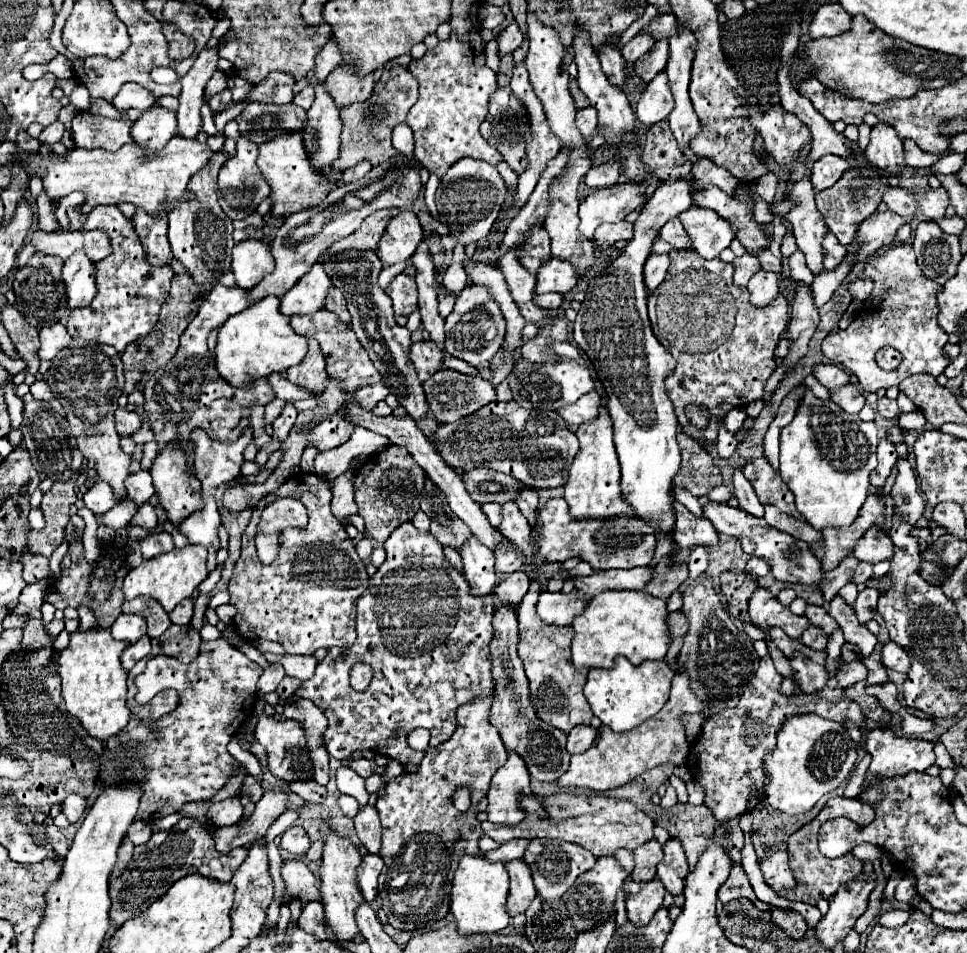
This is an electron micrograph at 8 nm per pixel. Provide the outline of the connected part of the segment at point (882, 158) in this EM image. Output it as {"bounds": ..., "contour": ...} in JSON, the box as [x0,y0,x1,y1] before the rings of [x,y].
{"bounds":[863,123,907,175],"contour":[[[885,123],[871,129],[871,143],[863,155],[869,167],[877,167],[889,175],[901,175],[907,167],[901,139],[897,137],[895,129]]]}

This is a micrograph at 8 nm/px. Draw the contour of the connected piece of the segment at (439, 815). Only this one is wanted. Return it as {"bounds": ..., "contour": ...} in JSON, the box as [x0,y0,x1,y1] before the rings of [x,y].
{"bounds":[377,695,507,931],"contour":[[[493,695],[475,697],[471,703],[465,703],[457,711],[457,729],[453,737],[441,743],[435,749],[429,749],[419,765],[417,773],[405,773],[393,779],[385,793],[377,799],[377,811],[381,817],[381,849],[379,855],[385,861],[385,867],[379,875],[379,897],[383,901],[381,909],[389,917],[389,925],[401,931],[417,931],[443,919],[449,913],[451,905],[451,881],[455,867],[463,855],[479,855],[479,839],[483,837],[481,823],[473,813],[457,811],[449,795],[459,787],[469,787],[471,795],[487,795],[493,773],[507,761],[507,749],[499,739],[499,731],[489,723]]]}

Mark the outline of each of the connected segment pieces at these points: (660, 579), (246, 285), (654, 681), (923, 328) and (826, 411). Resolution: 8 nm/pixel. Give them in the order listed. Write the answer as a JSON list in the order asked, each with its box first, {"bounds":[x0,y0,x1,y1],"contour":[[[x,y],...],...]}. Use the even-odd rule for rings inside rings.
[{"bounds":[645,549,691,599],"contour":[[[679,549],[679,557],[683,559],[683,567],[671,567],[671,559],[663,557],[661,563],[655,567],[653,581],[645,587],[645,591],[653,597],[669,599],[669,595],[689,577],[689,569],[687,569],[689,555],[691,555],[691,551],[681,551]]]},{"bounds":[231,241,275,291],"contour":[[[241,241],[233,247],[231,271],[235,275],[237,287],[249,291],[275,267],[273,255],[263,241]]]},{"bounds":[583,657,673,731],"contour":[[[617,657],[613,669],[589,671],[583,693],[591,705],[591,711],[595,713],[595,717],[599,717],[603,725],[611,727],[613,731],[629,731],[661,711],[661,707],[669,699],[671,679],[673,671],[669,671],[665,661],[651,661],[633,667],[625,657]]]},{"bounds":[821,243,949,393],"contour":[[[907,243],[898,244],[875,257],[865,265],[863,279],[873,281],[871,299],[863,303],[855,323],[851,323],[845,331],[829,333],[825,337],[821,345],[823,355],[845,365],[859,379],[861,389],[867,393],[899,385],[905,379],[903,377],[915,373],[929,373],[933,377],[941,375],[949,365],[949,357],[943,351],[949,335],[937,323],[937,293],[943,287],[919,271],[913,247]],[[885,345],[895,347],[903,355],[902,363],[895,371],[883,371],[873,361],[877,349]]]},{"bounds":[779,391,877,531],"contour":[[[807,391],[801,401],[795,419],[781,431],[781,467],[779,475],[795,495],[797,511],[813,525],[817,531],[825,527],[849,527],[865,497],[869,495],[869,473],[877,467],[877,427],[875,423],[863,423],[859,417],[847,415],[833,401],[817,399]]]}]

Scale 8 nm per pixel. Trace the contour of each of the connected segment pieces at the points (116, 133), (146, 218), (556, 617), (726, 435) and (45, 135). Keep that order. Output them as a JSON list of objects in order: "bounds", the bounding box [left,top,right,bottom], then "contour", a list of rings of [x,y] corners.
[{"bounds":[73,113,133,151],"contour":[[[77,113],[73,117],[73,141],[77,147],[85,149],[107,149],[117,151],[121,145],[131,141],[131,125],[133,121],[129,117],[121,119],[107,119],[93,113]]]},{"bounds":[133,209,173,265],"contour":[[[137,209],[133,215],[135,231],[143,243],[143,251],[151,265],[171,265],[173,255],[167,241],[167,217],[165,215],[147,215],[147,211]]]},{"bounds":[537,593,587,625],"contour":[[[541,593],[539,603],[537,603],[537,613],[541,621],[549,625],[571,625],[577,615],[583,613],[587,603],[583,603],[581,597],[577,597],[575,603],[567,603],[561,595],[553,593]]]},{"bounds":[717,423,737,459],"contour":[[[721,423],[721,431],[719,431],[719,439],[717,439],[717,455],[721,459],[729,459],[735,453],[735,449],[737,449],[735,435],[731,435]]]},{"bounds":[39,121,63,143],"contour":[[[55,121],[55,123],[51,123],[49,127],[45,127],[43,129],[43,133],[39,135],[39,141],[41,143],[57,143],[57,141],[61,141],[61,137],[63,137],[63,123],[61,121]]]}]

